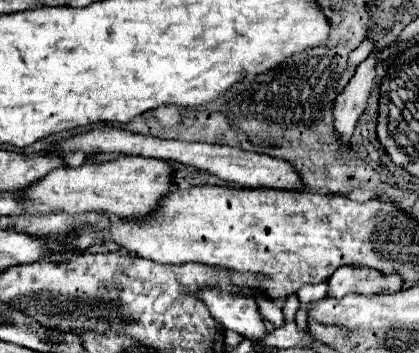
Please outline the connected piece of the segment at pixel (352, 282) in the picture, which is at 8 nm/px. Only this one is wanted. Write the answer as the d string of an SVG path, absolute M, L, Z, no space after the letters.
M343 266L343 268L337 268L327 278L327 296L331 296L331 298L343 298L351 292L355 292L355 294L389 294L389 292L397 292L401 288L403 288L403 282L399 280L399 276L381 276L381 272L375 272L373 268L365 268L365 266Z

